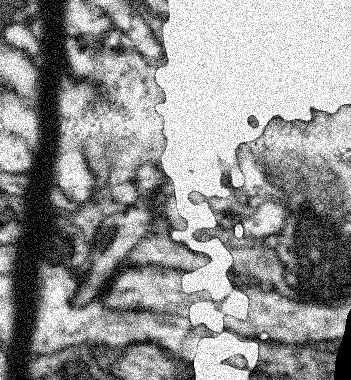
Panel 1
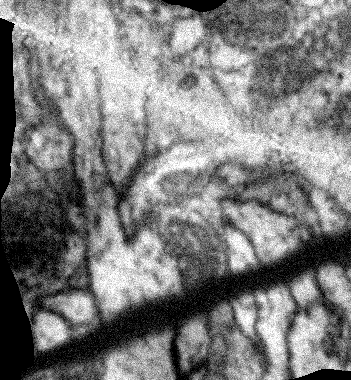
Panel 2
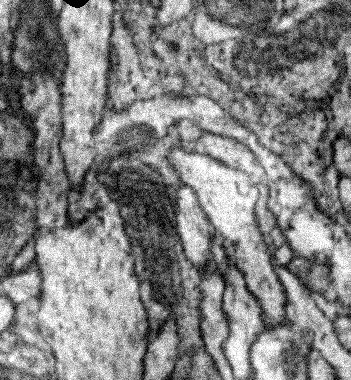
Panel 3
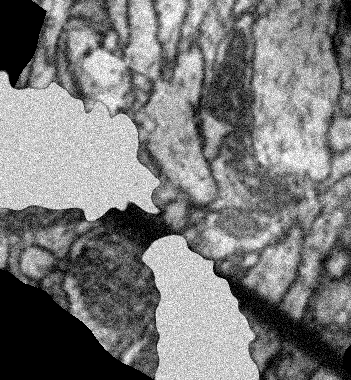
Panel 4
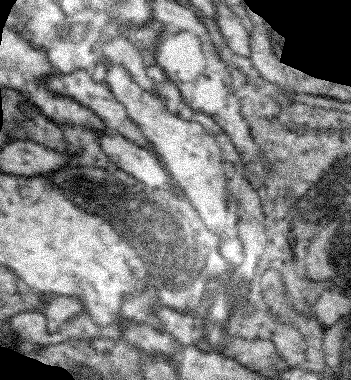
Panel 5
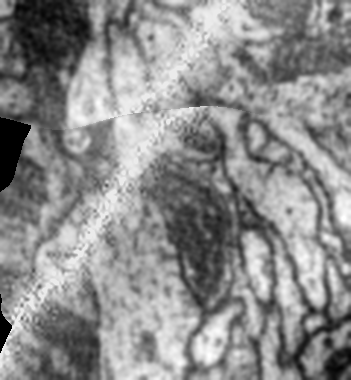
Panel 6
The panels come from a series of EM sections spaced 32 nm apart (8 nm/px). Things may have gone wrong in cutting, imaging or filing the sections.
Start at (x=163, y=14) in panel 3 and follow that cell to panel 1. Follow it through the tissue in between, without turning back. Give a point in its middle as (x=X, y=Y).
(x=268, y=218)

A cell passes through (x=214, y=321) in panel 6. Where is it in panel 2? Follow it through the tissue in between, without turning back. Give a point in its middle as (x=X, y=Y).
(x=193, y=339)

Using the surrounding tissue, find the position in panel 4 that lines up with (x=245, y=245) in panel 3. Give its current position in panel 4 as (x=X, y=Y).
(x=145, y=58)

